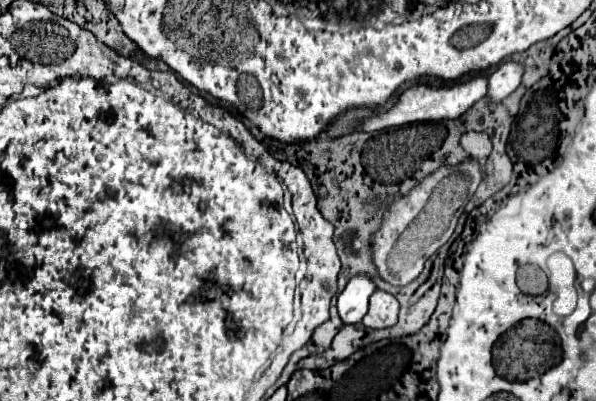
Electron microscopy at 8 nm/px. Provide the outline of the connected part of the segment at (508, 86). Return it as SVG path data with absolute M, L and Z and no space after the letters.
M502 62L490 76L488 84L488 98L490 102L502 102L510 92L520 86L524 74L524 66L520 62Z

